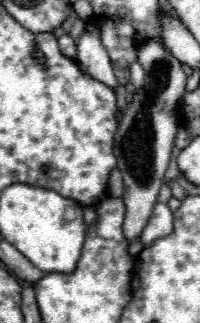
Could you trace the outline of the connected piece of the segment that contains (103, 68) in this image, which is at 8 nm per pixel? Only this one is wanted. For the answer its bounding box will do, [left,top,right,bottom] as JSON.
[77,22,119,90]

